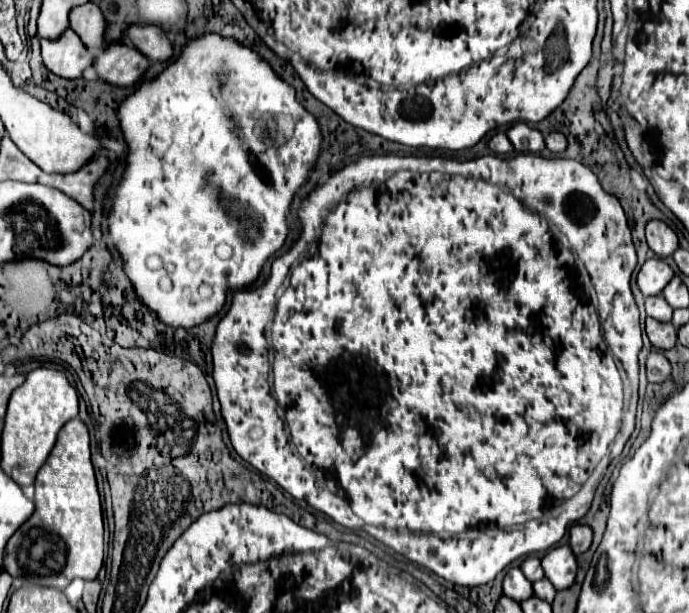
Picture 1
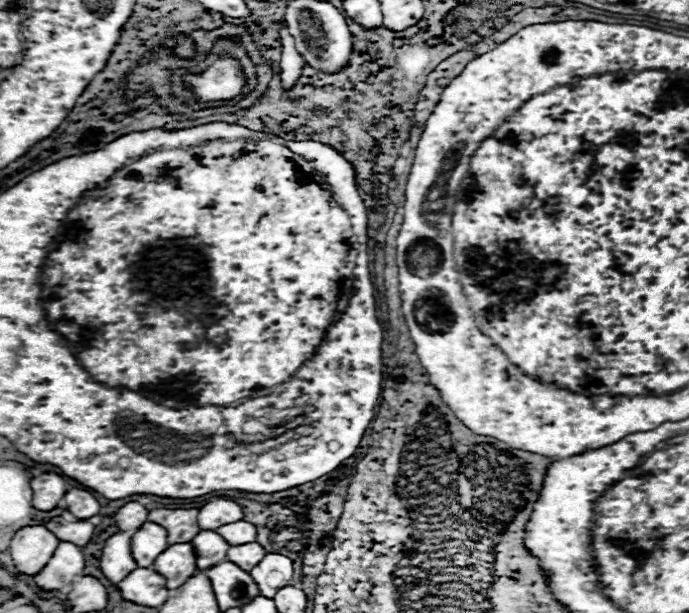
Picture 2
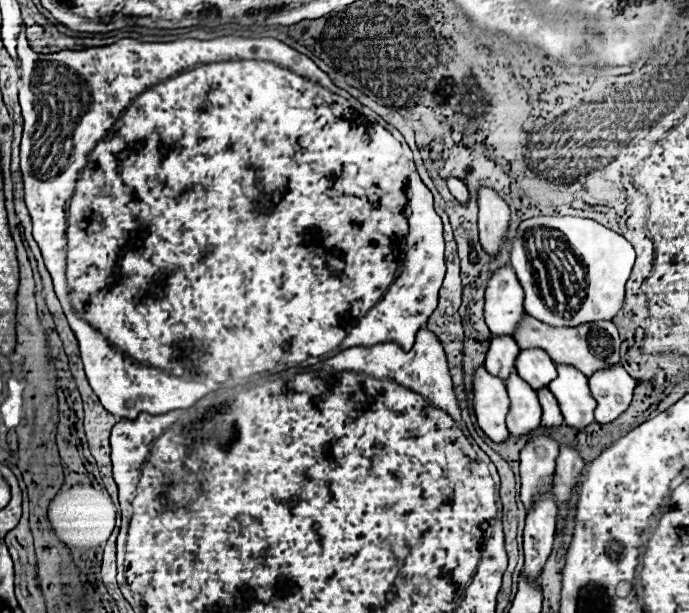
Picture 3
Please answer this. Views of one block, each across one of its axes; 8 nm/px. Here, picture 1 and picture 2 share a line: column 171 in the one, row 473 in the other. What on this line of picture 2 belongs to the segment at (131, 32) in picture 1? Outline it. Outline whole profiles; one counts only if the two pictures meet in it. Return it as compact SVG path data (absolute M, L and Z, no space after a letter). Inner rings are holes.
M44 472L40 476L32 478L32 488L34 488L34 500L32 504L38 510L52 510L56 508L58 500L66 494L68 486L62 476L56 472Z

